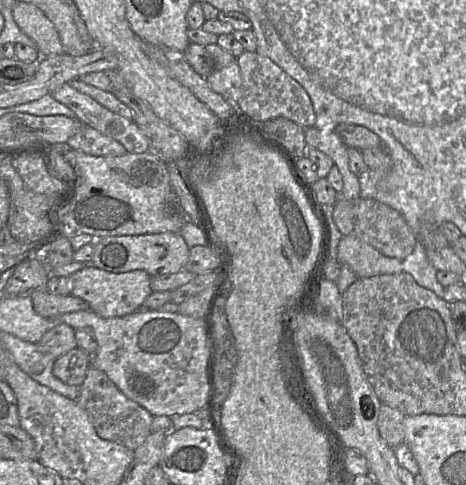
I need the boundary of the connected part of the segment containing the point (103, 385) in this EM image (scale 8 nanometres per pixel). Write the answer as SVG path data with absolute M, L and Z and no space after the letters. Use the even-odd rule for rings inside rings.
M90 366L77 399L87 413L97 434L104 440L113 441L128 449L137 449L151 432L153 416L138 403L129 399L101 370Z

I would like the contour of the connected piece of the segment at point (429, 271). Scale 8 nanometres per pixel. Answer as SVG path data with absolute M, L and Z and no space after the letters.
M417 243L413 252L402 260L403 271L410 274L416 283L444 298L444 287L436 277L437 269L427 258L424 247Z

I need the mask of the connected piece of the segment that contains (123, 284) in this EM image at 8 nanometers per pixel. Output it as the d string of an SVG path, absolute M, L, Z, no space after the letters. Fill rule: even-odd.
M86 265L69 276L71 294L86 301L90 310L103 318L121 317L142 309L151 294L151 276L144 270L123 273L109 272L94 265Z

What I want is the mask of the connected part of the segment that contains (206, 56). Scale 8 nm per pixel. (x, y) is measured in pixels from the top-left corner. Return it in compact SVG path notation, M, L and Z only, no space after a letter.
M190 43L184 55L192 68L203 78L236 61L233 54L218 44Z

